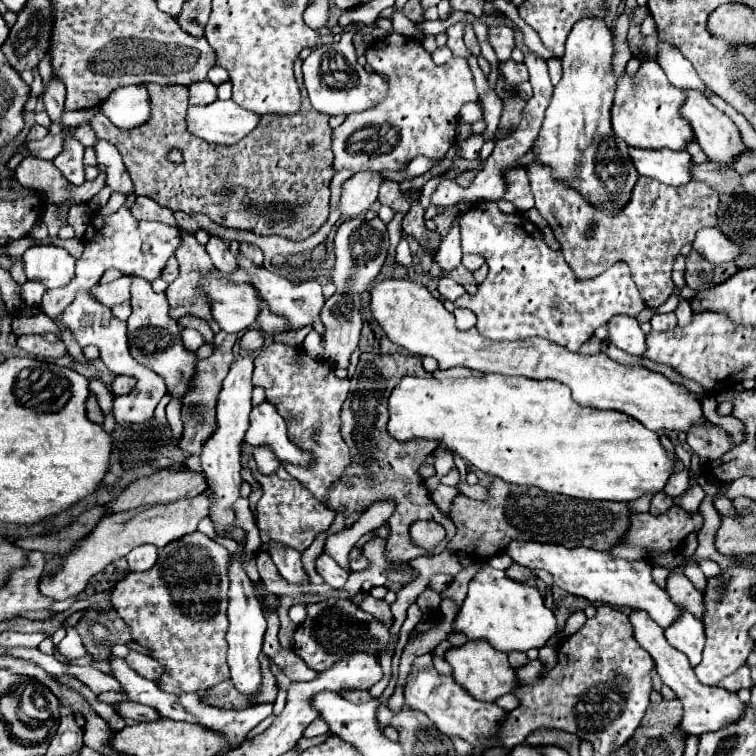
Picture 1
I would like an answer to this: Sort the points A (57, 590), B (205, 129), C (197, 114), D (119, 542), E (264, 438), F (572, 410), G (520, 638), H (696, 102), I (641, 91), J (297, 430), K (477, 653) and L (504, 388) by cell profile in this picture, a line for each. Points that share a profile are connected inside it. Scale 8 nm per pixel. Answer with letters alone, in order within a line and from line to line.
A D
B C
E
F L
G
H
I
J
K

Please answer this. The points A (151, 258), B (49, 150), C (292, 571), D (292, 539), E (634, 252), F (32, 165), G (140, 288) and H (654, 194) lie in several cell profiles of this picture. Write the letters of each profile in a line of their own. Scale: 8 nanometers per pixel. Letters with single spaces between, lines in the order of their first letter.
A
B
C
D
E H
F
G

